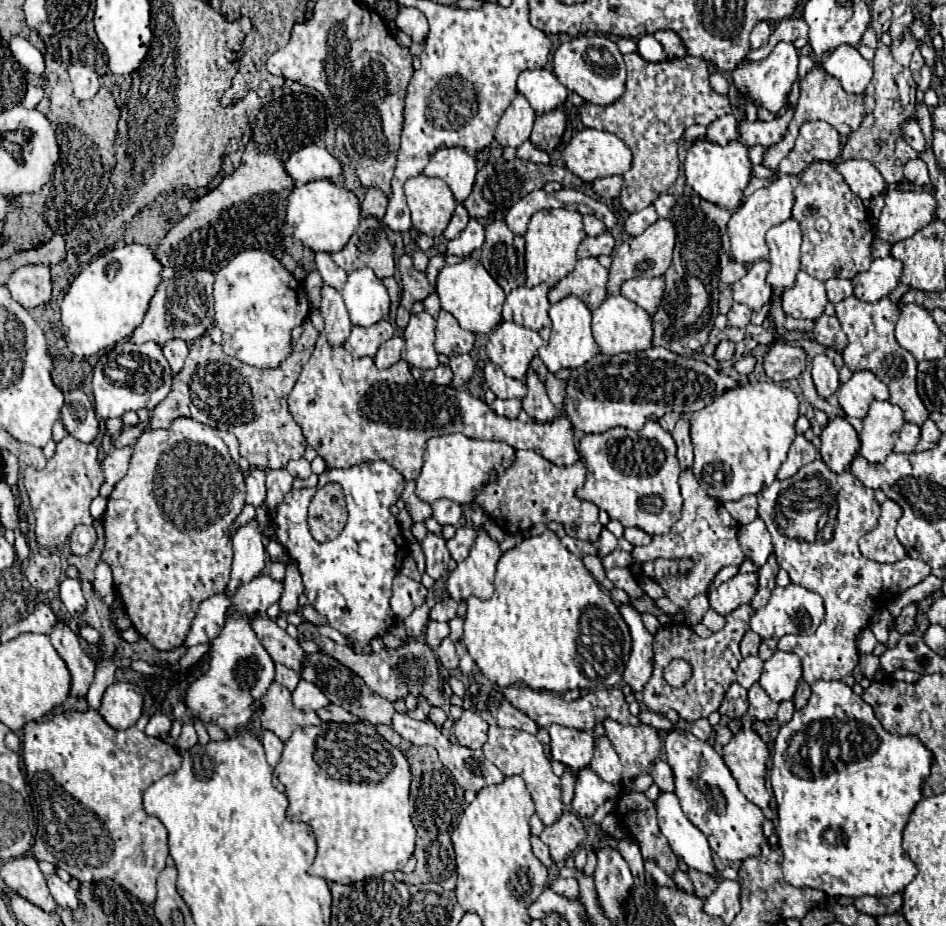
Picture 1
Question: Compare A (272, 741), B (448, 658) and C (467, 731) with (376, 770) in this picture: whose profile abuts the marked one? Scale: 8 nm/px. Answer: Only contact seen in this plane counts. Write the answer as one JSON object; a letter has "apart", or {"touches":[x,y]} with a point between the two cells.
{"A":{"touches":[281,754]},"B":"apart","C":"apart"}

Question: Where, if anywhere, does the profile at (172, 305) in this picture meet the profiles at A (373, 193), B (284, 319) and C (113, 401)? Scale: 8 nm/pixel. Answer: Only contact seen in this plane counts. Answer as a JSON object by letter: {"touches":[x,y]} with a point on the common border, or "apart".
{"A":"apart","B":{"touches":[213,299]},"C":{"touches":[145,341]}}

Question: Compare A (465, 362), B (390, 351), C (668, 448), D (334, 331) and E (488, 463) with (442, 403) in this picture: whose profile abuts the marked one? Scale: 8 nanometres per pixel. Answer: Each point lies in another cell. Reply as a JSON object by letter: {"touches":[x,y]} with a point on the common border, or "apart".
{"A":{"touches":[456,387]},"B":{"touches":[384,368]},"C":{"touches":[576,449]},"D":{"touches":[325,330]},"E":{"touches":[465,436]}}

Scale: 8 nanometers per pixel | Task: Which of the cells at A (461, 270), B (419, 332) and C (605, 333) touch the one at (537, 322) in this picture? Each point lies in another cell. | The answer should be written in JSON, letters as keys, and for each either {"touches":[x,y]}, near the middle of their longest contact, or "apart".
{"A":{"touches":[501,309]},"B":"apart","C":"apart"}

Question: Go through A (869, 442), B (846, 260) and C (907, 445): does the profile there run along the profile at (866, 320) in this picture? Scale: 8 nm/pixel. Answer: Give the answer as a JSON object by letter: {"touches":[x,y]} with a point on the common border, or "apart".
{"A":{"touches":[899,408]},"B":"apart","C":{"touches":[913,422]}}

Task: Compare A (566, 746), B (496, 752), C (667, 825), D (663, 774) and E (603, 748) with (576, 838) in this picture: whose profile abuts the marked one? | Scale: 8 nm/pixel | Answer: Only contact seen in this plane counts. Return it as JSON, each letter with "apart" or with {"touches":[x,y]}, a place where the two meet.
{"A":"apart","B":{"touches":[558,818]},"C":"apart","D":"apart","E":"apart"}

